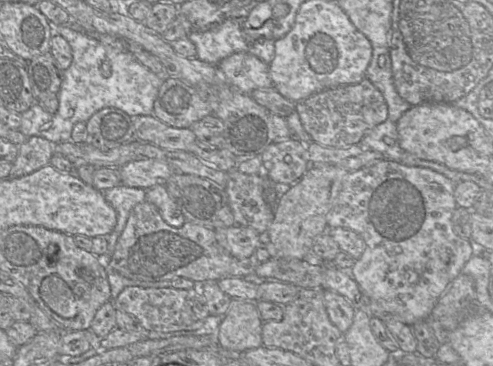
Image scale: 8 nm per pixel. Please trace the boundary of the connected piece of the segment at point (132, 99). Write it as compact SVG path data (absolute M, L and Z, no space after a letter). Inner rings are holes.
M55 26L54 34L64 37L72 49L72 63L63 72L63 81L57 94L59 106L56 113L47 112L40 103L35 102L27 111L21 114L21 124L19 130L26 136L38 136L49 140L53 144L62 142L73 142L72 129L78 122L87 122L97 111L113 107L118 108L131 117L140 115L154 115L154 102L157 98L159 89L163 83L162 75L150 71L142 65L134 55L125 48L115 48L86 34L75 31L68 26ZM107 61L110 64L110 75L105 77L101 73L101 63Z

